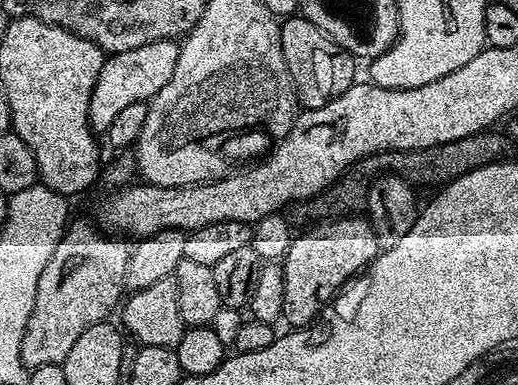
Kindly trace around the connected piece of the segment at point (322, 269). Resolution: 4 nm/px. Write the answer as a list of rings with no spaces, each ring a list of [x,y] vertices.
[[[336,216],[331,220],[321,221],[311,227],[312,234],[293,237],[290,248],[284,253],[282,269],[284,272],[284,291],[282,292],[283,321],[292,328],[303,328],[313,325],[321,317],[322,311],[337,294],[343,290],[349,280],[356,277],[361,270],[366,269],[382,247],[378,236],[374,232],[367,217],[352,218],[356,216]]]

